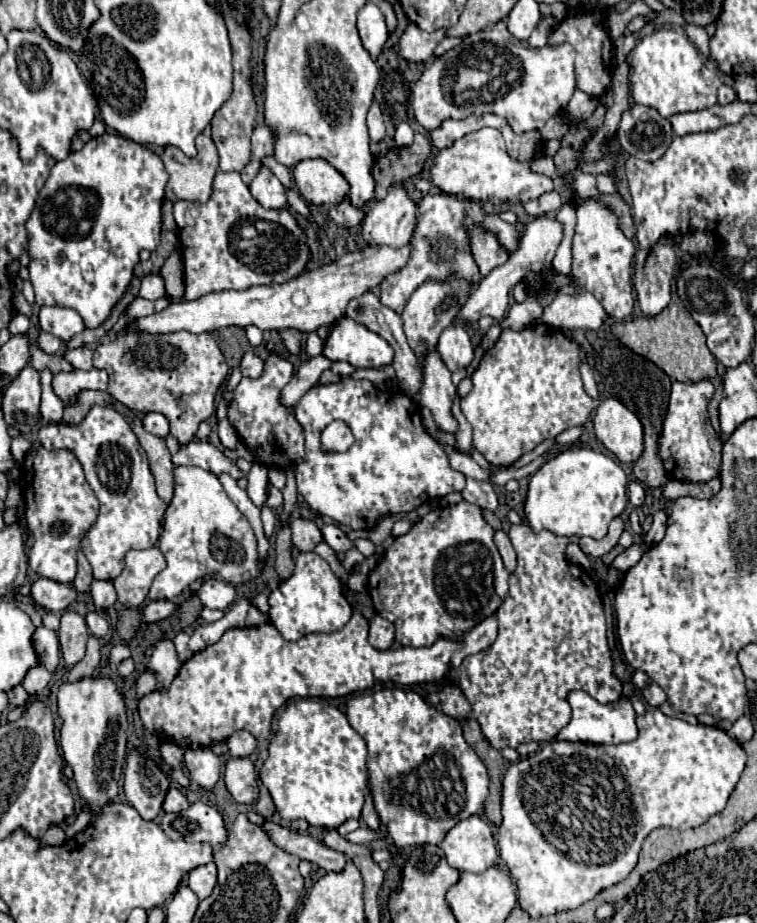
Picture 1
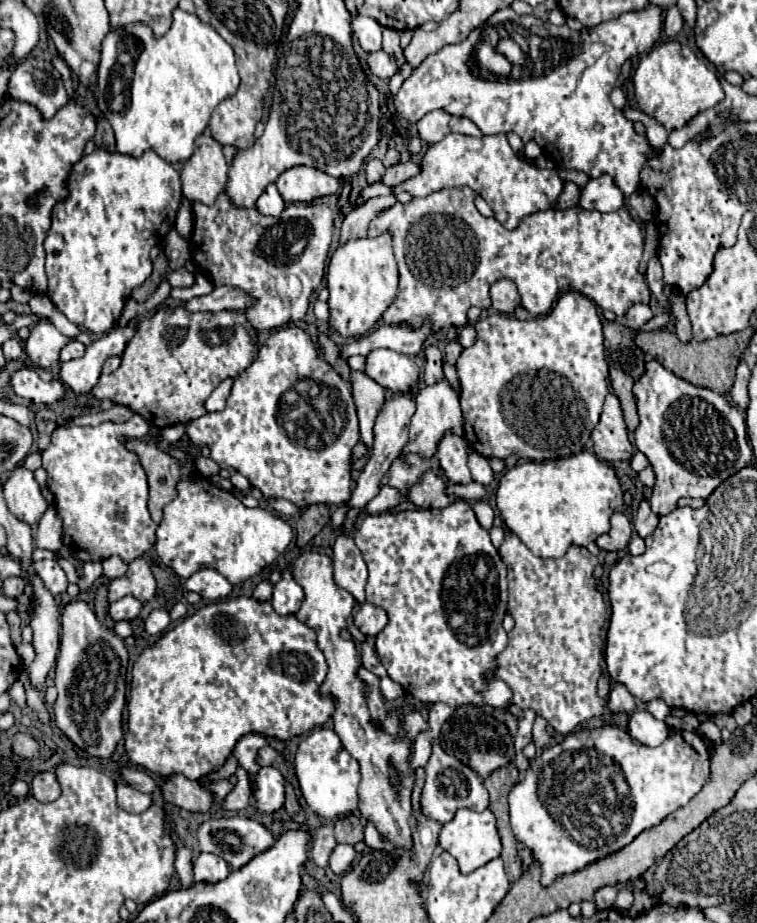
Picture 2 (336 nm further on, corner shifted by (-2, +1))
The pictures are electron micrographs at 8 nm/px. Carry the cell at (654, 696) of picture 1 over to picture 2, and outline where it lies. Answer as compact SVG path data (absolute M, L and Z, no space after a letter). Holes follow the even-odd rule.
M615 684L611 694L609 694L607 708L611 712L627 712L627 714L631 714L637 708L637 702L635 702L633 694L623 684Z

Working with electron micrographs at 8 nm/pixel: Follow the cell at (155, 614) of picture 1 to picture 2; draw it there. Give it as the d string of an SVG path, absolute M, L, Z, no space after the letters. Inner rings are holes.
M125 596L125 598L121 598L121 600L117 600L109 606L109 614L115 622L119 622L119 620L129 620L131 622L131 620L139 618L141 608L143 608L141 600L133 598L133 596Z

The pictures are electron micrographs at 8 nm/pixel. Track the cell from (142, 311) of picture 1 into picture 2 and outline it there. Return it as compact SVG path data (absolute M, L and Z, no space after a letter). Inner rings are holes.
M215 288L207 296L197 296L185 302L185 308L189 312L217 312L217 310L231 310L231 308L243 308L247 300L235 292L235 288Z

